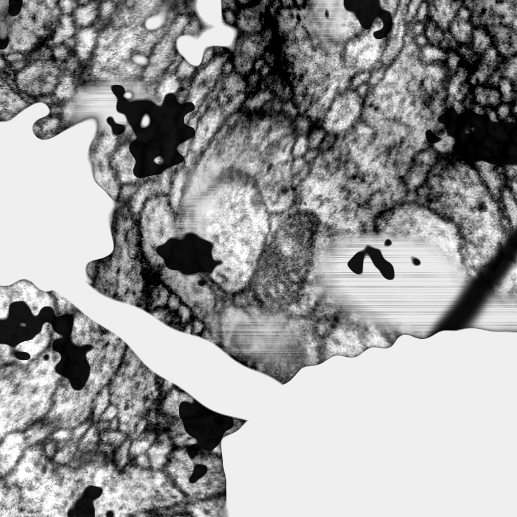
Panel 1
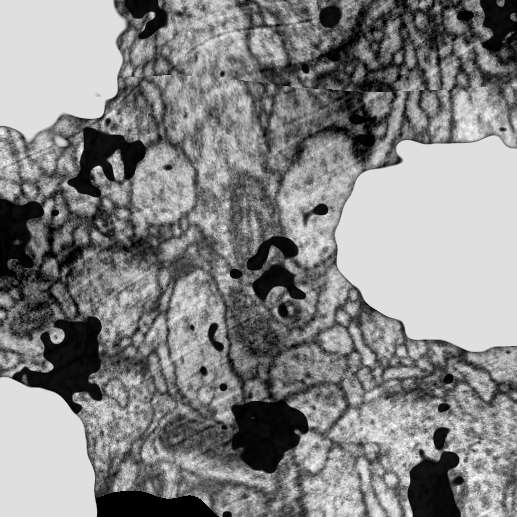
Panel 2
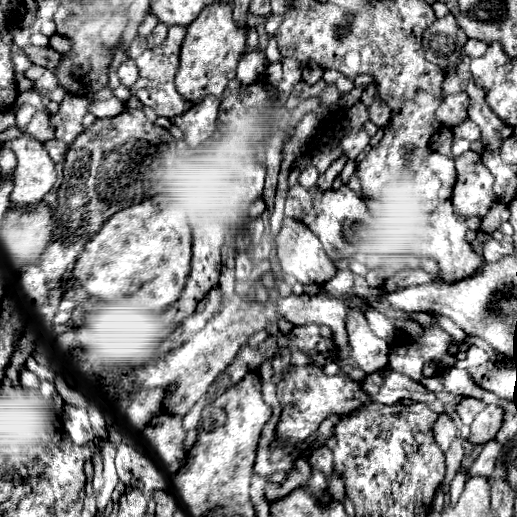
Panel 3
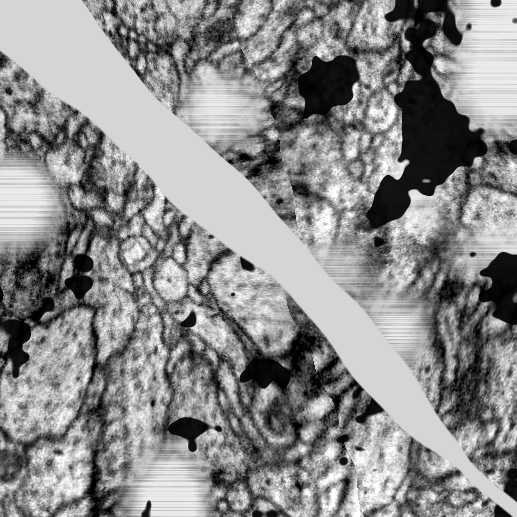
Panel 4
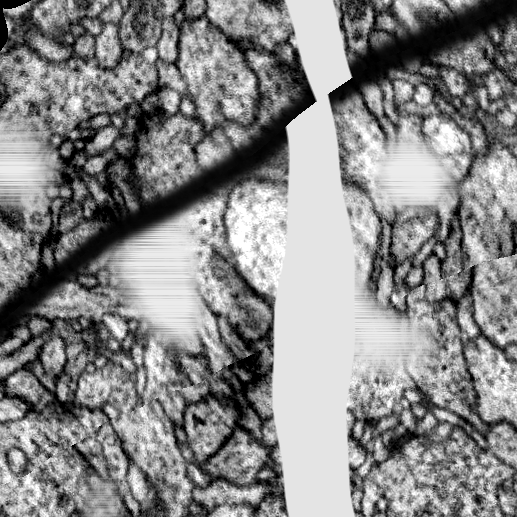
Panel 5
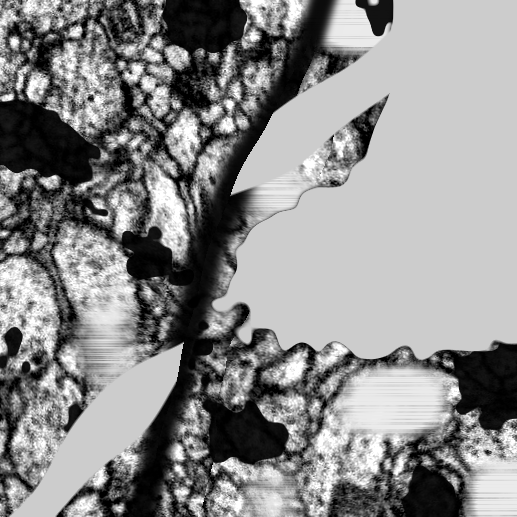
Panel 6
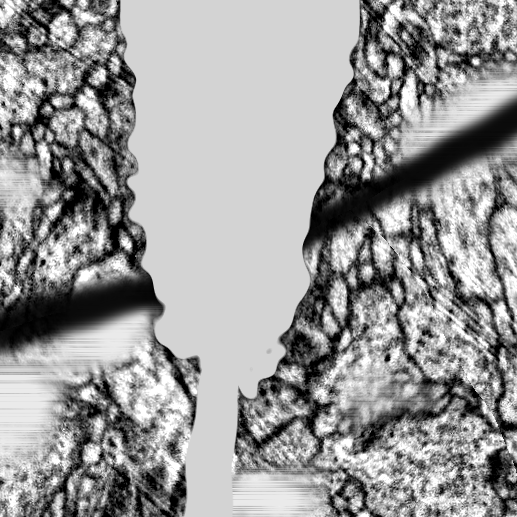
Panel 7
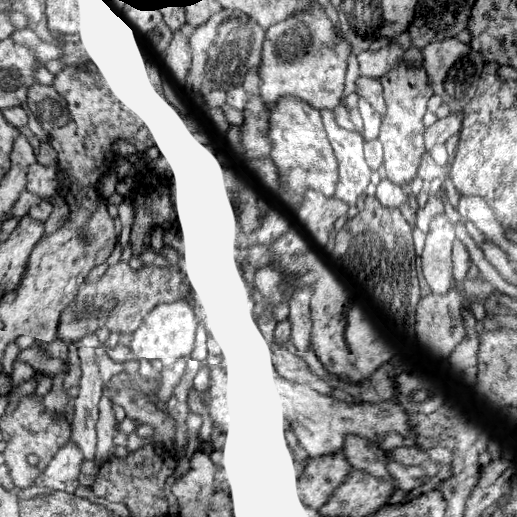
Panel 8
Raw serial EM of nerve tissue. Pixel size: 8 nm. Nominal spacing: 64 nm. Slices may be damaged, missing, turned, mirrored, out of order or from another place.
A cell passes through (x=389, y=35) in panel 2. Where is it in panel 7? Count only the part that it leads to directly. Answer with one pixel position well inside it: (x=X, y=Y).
(x=354, y=112)

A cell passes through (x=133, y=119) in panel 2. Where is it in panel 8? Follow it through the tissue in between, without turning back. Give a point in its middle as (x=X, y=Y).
(x=120, y=300)

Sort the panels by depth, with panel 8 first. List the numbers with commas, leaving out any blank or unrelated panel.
8, 3, 6, 5, 7, 4, 1, 2

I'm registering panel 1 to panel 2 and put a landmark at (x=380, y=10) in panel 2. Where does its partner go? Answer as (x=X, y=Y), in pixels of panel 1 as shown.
(x=262, y=37)

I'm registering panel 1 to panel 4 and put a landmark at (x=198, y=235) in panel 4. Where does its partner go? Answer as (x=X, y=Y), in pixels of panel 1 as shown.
(x=205, y=156)

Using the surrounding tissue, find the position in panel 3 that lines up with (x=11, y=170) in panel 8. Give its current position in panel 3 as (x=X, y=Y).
(x=487, y=102)

